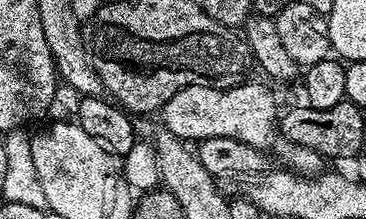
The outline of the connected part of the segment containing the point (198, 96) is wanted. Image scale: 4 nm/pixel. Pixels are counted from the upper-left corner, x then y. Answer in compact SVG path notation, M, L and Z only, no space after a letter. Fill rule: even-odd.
M244 81L237 87L210 87L209 85L189 85L169 101L165 101L161 112L161 125L169 129L179 139L184 141L202 141L207 138L227 137L245 142L268 153L274 152L284 159L291 171L314 176L324 166L323 156L313 149L295 147L294 144L281 141L279 134L280 108L275 108L275 95L263 83ZM275 147L275 151L273 150ZM319 167L319 168L318 168Z

